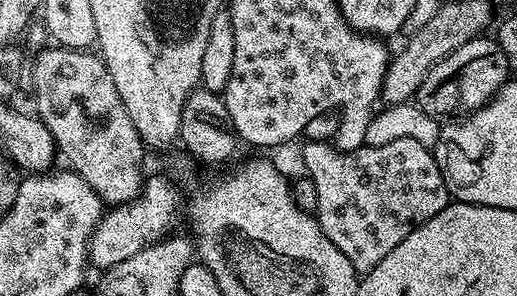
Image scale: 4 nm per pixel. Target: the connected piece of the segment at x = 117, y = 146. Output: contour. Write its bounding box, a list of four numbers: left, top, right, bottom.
[35,44,145,207]

